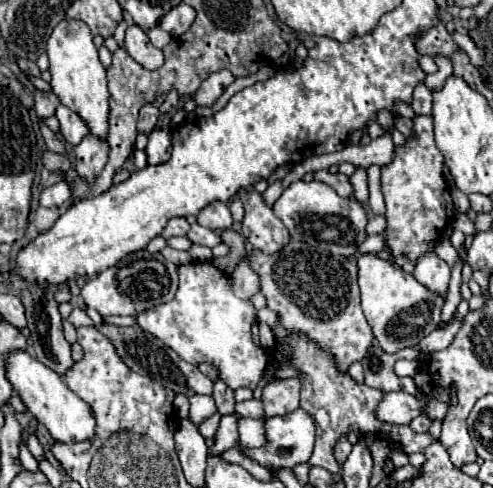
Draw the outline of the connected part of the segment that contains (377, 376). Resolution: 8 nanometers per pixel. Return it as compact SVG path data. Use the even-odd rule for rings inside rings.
M372 346L366 354L366 358L362 360L364 372L366 372L366 384L372 388L378 388L382 392L396 392L402 390L402 378L398 378L394 374L394 364L402 358L406 360L414 360L418 356L418 350L408 348L408 350L400 350L400 354L386 354L382 350L376 350L376 346Z

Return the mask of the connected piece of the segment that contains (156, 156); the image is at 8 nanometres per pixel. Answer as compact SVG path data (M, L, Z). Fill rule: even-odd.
M156 128L152 130L152 134L148 136L148 146L146 146L146 156L148 156L148 164L160 164L168 160L170 154L170 132Z

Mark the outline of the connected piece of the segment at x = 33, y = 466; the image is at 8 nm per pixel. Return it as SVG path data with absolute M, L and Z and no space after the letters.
M20 442L20 462L22 462L22 466L24 466L26 470L38 470L38 462L36 462L36 458L30 454L30 450L28 450L28 446L26 446L24 442Z

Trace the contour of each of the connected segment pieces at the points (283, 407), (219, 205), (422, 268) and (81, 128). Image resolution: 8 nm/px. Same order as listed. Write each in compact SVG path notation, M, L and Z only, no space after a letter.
M298 378L274 380L264 386L262 404L266 416L284 416L298 408L300 400L300 382Z
M214 200L206 208L198 212L198 224L208 226L210 230L226 230L232 228L232 216L228 210L228 204Z
M428 252L418 258L414 268L414 278L422 286L426 286L428 290L444 298L448 290L448 282L450 282L450 266L442 258L438 258L434 252Z
M62 104L56 108L56 118L60 120L60 132L62 132L64 140L72 146L76 146L90 132L88 124L76 112L72 112L70 108L66 108Z

